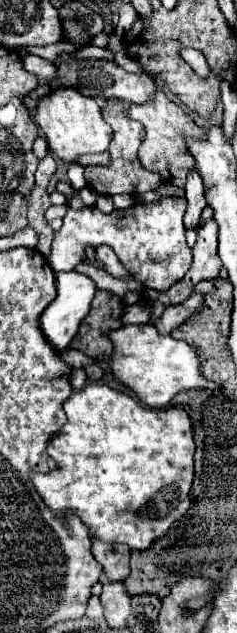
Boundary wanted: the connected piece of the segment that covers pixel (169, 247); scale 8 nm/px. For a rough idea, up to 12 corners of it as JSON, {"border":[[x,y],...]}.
{"border":[[185,197],[109,215],[69,209],[49,265],[71,271],[109,245],[145,287],[187,275]]}

